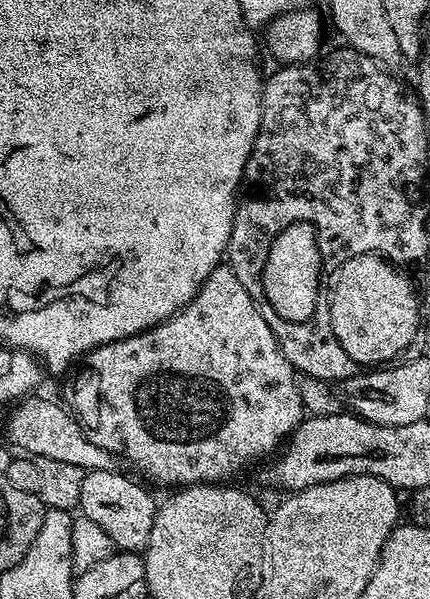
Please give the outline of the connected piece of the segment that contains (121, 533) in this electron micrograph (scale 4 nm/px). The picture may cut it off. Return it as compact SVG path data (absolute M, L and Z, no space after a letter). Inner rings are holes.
M115 469L87 471L81 483L81 499L78 508L109 535L116 550L142 554L149 543L149 531L153 531L153 519L157 508L156 498L151 498L135 481Z

